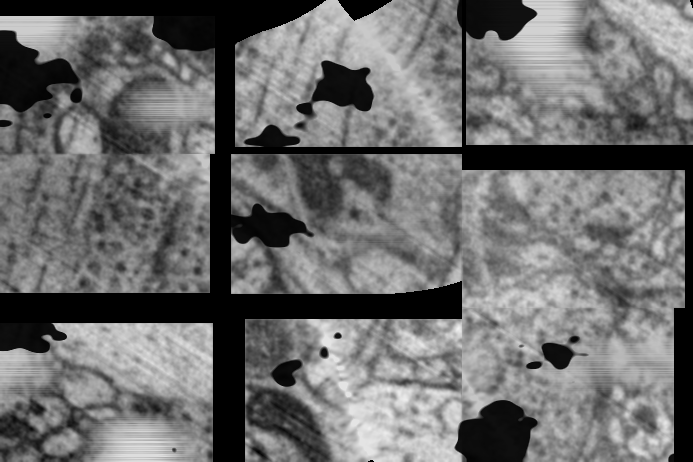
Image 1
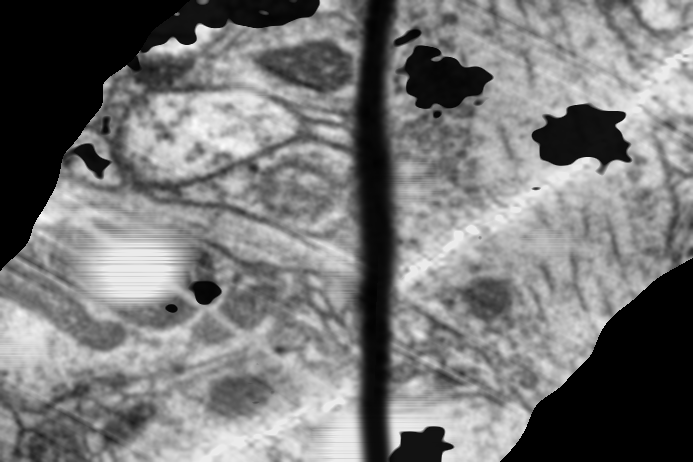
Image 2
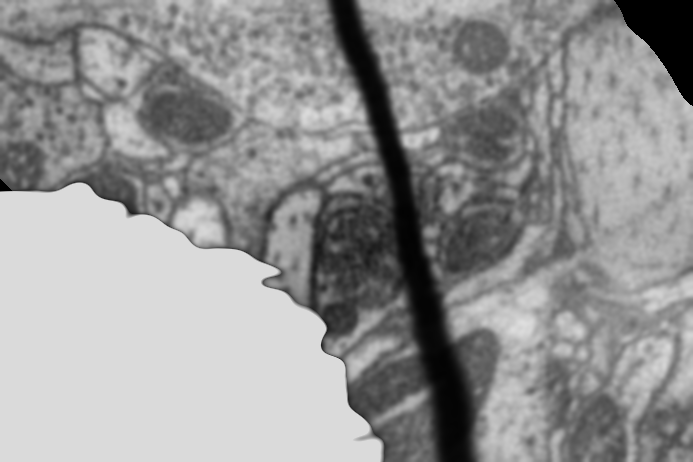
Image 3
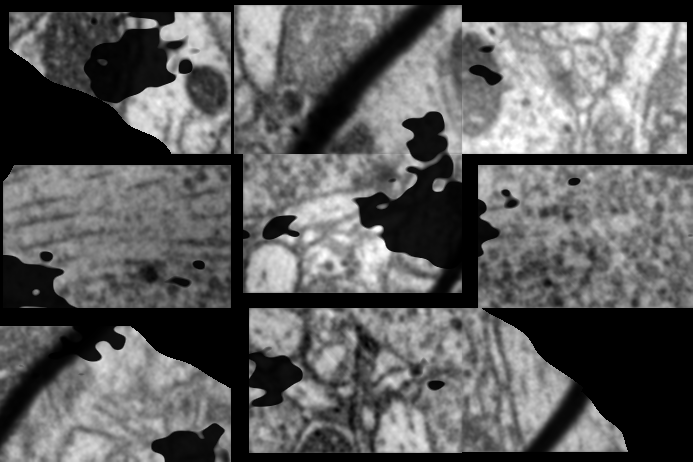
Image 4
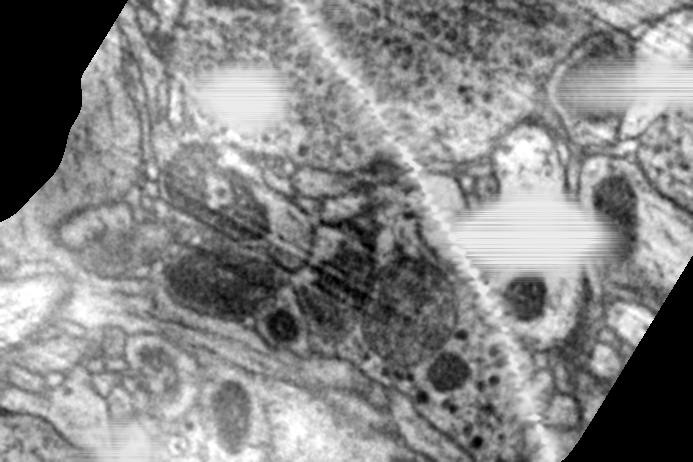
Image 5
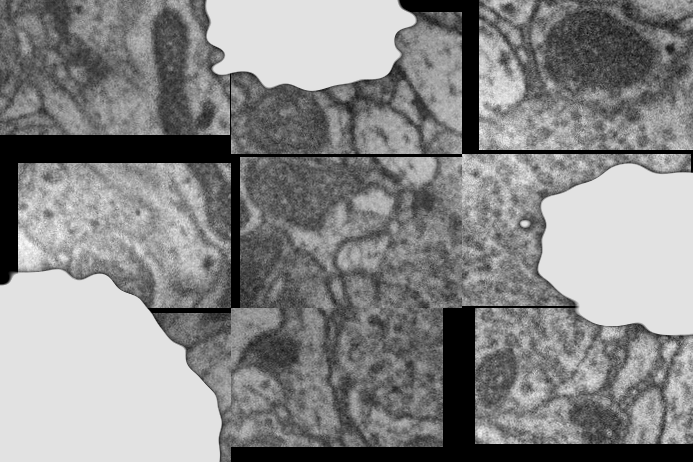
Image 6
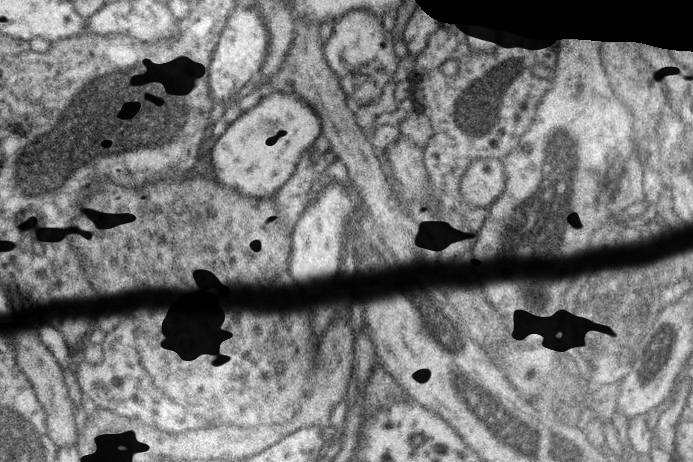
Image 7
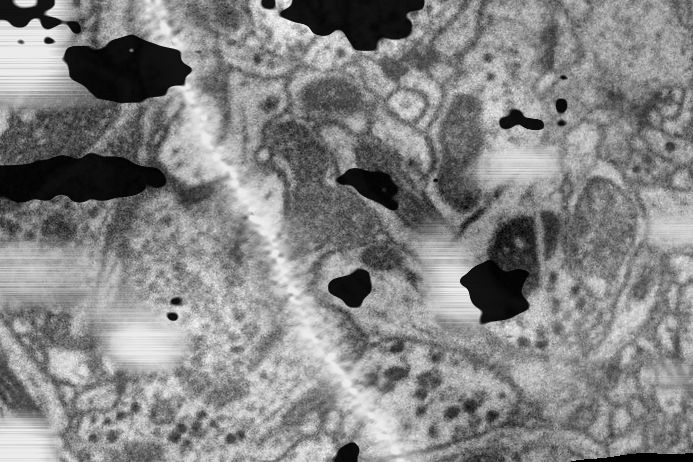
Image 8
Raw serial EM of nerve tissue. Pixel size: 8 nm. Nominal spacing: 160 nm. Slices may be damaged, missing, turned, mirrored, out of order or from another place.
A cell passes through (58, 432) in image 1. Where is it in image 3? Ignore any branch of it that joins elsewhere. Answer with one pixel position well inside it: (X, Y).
(462, 184)

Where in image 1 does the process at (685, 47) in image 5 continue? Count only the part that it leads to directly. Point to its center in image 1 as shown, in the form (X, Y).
(79, 138)

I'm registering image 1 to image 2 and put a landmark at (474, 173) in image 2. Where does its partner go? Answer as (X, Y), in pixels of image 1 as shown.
(116, 156)

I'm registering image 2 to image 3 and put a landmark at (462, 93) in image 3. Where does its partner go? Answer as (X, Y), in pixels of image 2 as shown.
(432, 302)

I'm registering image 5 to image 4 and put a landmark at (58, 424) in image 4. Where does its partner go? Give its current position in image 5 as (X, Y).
(161, 316)

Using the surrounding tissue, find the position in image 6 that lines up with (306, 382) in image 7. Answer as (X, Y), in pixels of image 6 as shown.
(372, 343)

